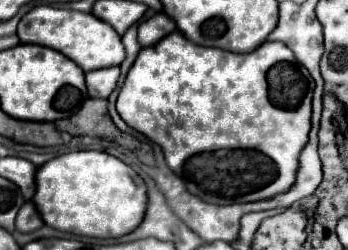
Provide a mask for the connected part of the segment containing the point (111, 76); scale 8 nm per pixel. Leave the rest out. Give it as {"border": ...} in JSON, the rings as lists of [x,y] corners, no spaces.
{"border":[[[109,67],[109,69],[89,71],[89,73],[85,75],[89,97],[107,99],[109,93],[115,89],[117,79],[119,79],[119,67]]]}

